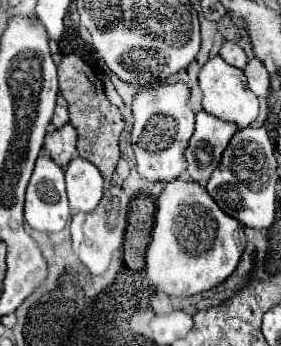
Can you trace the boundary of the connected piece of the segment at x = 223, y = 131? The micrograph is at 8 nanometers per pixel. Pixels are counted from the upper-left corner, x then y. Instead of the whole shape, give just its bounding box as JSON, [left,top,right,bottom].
[186,111,234,183]

